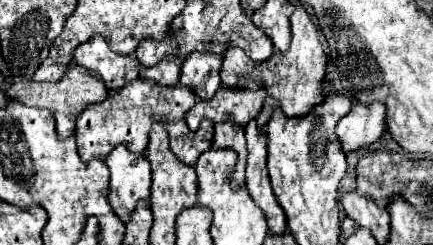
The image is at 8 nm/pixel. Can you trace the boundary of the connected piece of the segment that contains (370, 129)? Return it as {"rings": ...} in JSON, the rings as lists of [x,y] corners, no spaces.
{"rings":[[[354,99],[350,113],[344,115],[336,125],[336,135],[340,139],[342,151],[348,153],[374,143],[386,129],[384,115],[386,115],[384,103],[372,101],[364,105],[362,101]]]}

